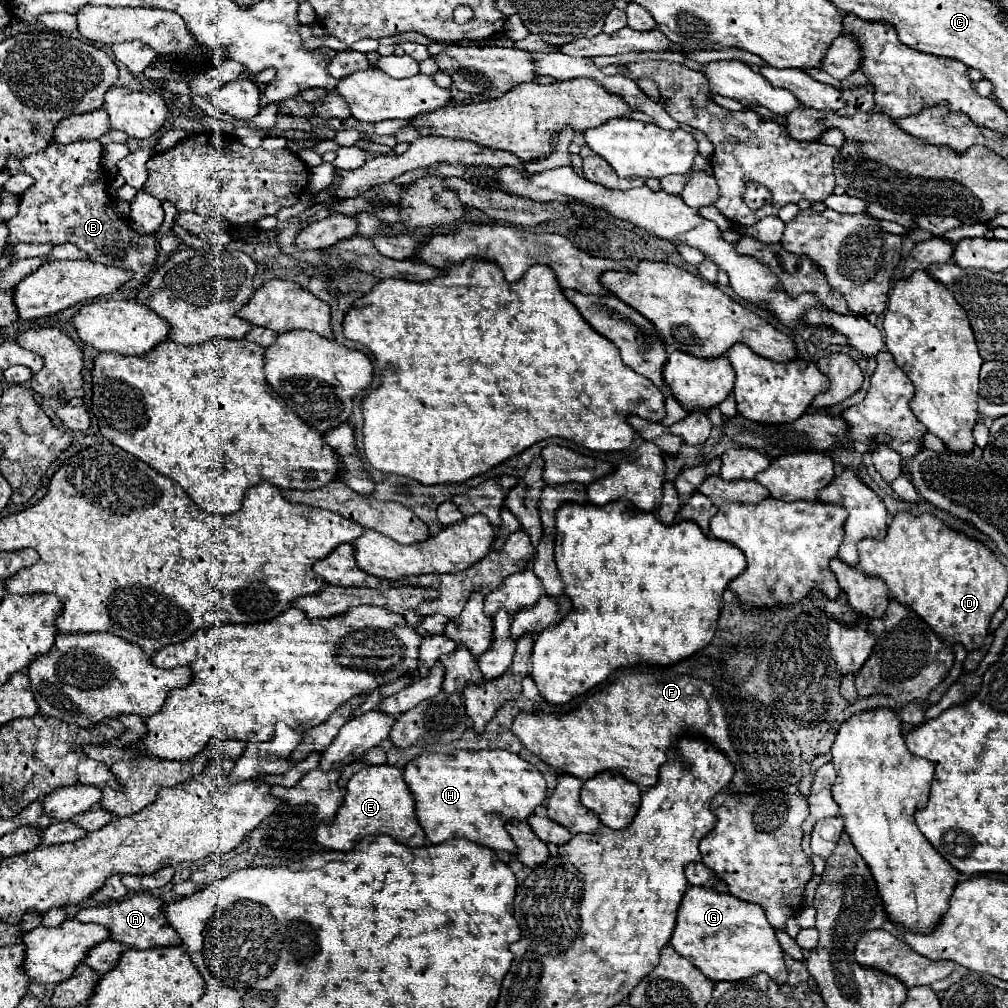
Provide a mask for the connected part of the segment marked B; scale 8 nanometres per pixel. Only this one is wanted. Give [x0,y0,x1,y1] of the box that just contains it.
[5,140,157,292]

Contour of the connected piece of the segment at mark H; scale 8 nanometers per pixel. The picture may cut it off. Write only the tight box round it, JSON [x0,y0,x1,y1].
[403,750,547,854]

